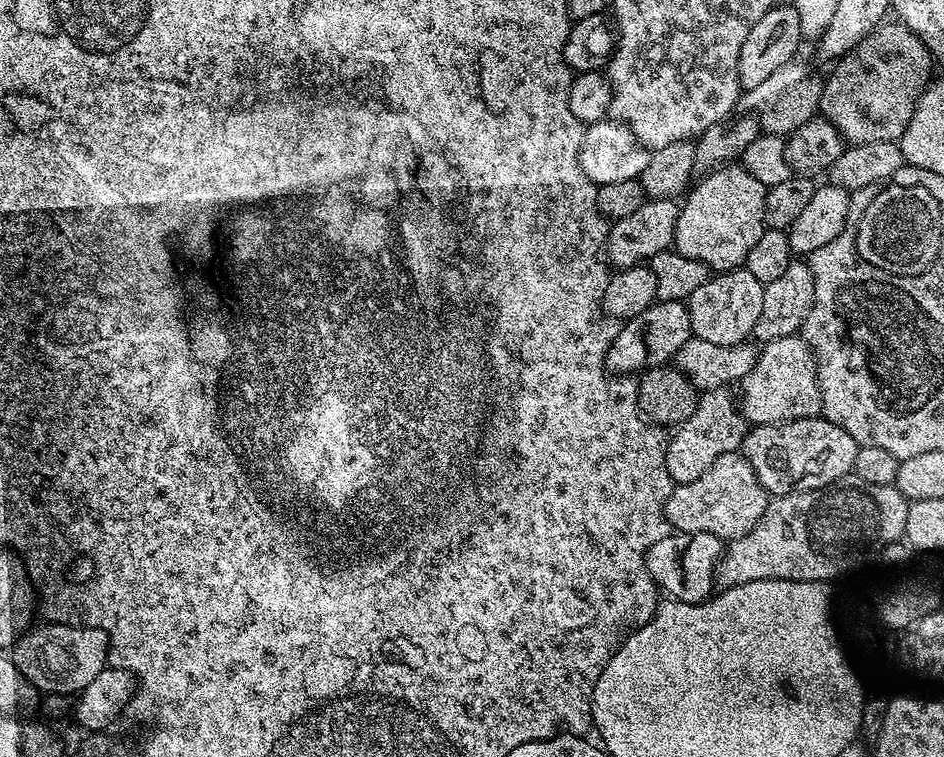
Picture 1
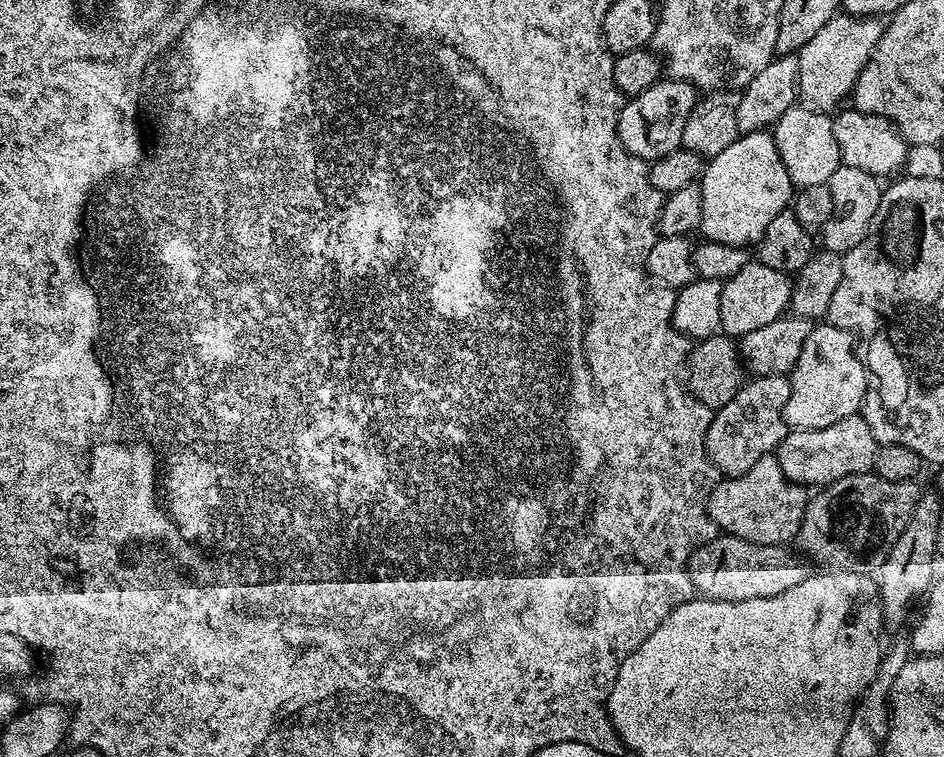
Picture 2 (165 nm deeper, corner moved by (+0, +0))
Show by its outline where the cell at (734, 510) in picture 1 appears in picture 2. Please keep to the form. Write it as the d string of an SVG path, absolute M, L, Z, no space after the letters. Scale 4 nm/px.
M766 455L740 476L721 481L709 491L706 501L708 516L721 533L759 544L783 545L795 541L810 496L801 485L784 475L775 455Z

